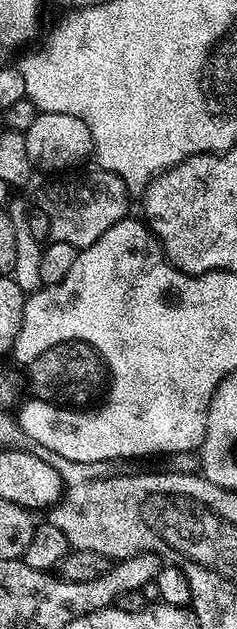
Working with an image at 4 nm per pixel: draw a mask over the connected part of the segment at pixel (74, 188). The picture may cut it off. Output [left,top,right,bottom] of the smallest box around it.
[42,169,130,250]

